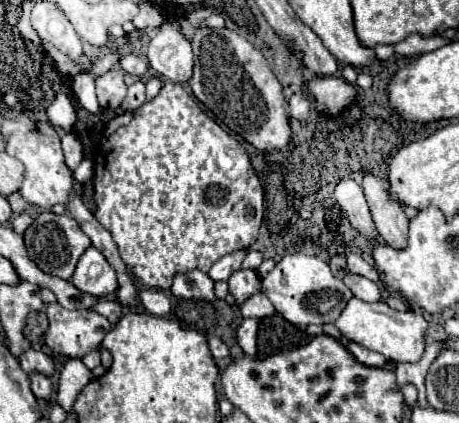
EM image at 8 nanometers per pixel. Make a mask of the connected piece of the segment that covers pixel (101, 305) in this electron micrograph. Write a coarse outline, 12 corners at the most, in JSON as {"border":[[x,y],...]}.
{"border":[[102,298],[96,308],[108,320],[118,322],[122,316],[120,304]]}

